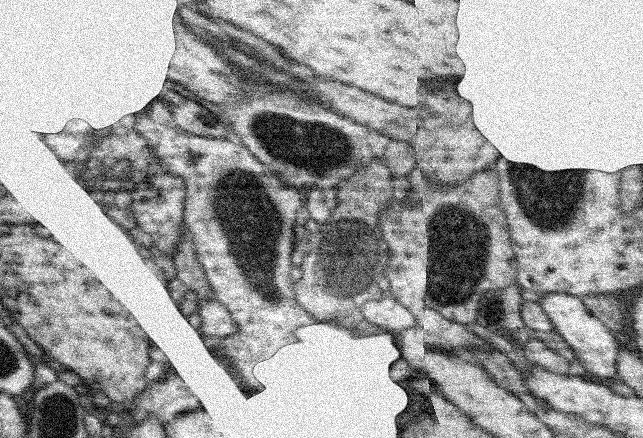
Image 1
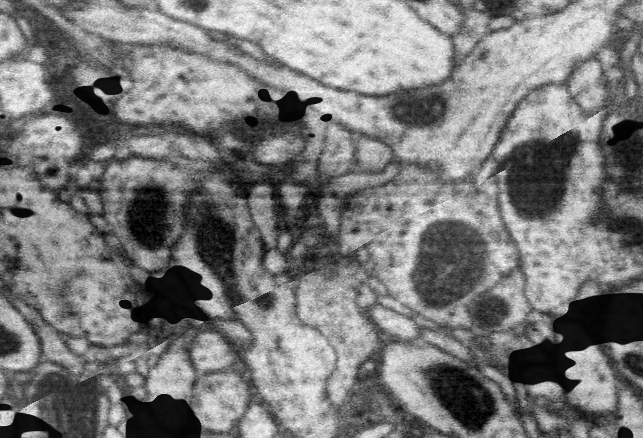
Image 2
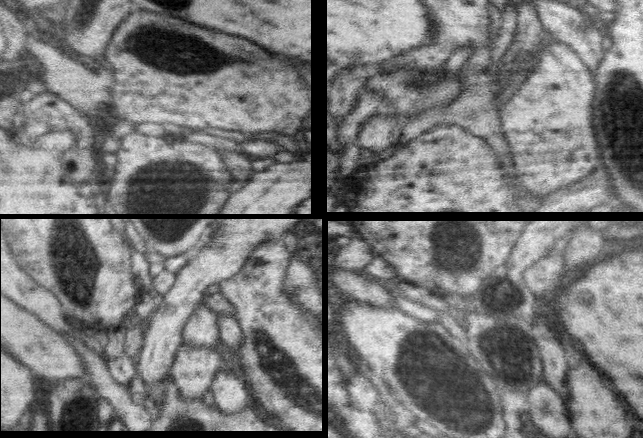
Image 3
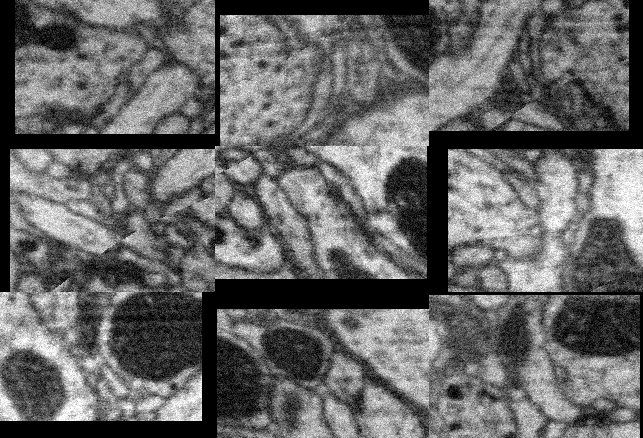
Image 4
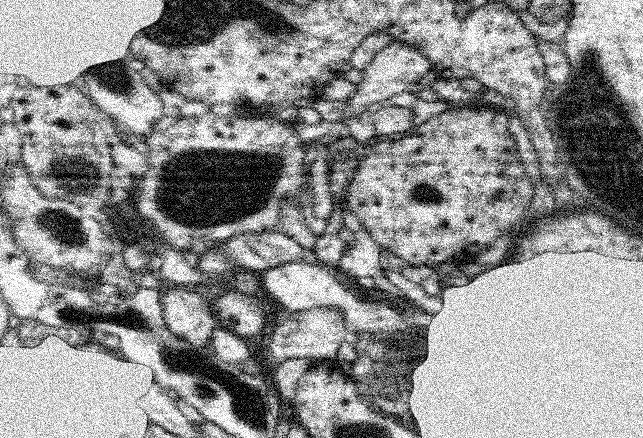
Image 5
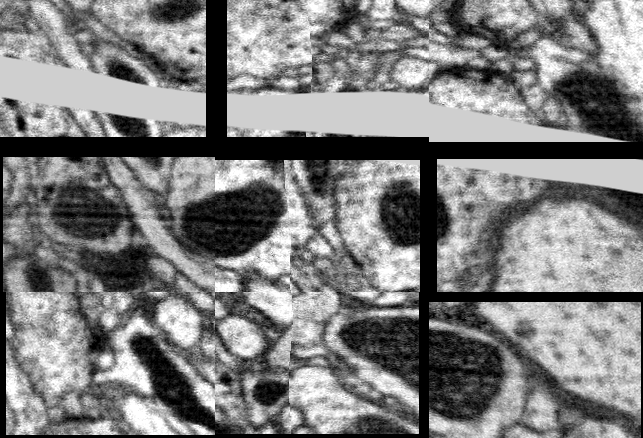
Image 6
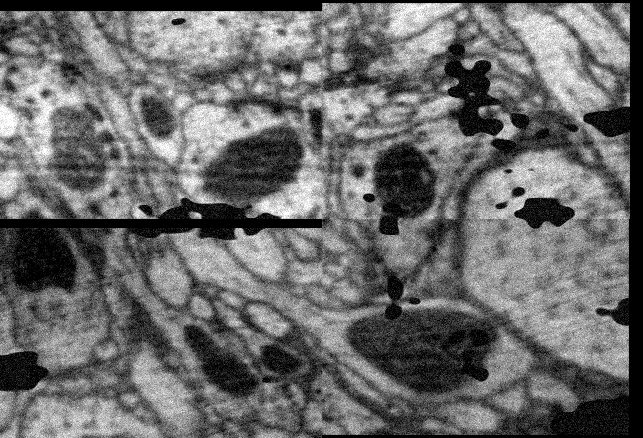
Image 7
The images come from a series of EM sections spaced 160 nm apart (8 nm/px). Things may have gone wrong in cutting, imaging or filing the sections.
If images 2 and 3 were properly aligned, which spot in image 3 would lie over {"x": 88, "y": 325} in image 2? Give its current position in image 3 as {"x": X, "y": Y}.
{"x": 101, "y": 324}

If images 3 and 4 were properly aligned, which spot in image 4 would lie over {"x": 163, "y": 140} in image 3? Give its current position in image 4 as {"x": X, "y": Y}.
{"x": 591, "y": 431}

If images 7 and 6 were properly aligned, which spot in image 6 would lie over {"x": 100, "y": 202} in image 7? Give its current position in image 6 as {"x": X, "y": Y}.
{"x": 100, "y": 240}

